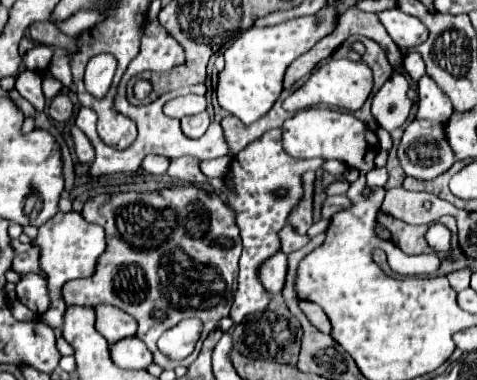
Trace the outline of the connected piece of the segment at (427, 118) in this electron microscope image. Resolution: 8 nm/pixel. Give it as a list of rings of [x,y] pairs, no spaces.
[[[421,77],[419,93],[421,95],[419,95],[417,115],[405,129],[397,153],[399,153],[401,167],[407,175],[417,177],[417,179],[433,179],[433,177],[445,173],[455,163],[451,147],[447,145],[447,141],[443,137],[443,125],[441,125],[443,121],[447,121],[447,117],[451,117],[453,107],[451,107],[451,101],[447,101],[447,95],[443,91],[439,91],[437,85],[433,81],[429,81],[429,77]]]

